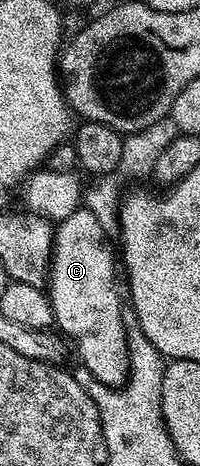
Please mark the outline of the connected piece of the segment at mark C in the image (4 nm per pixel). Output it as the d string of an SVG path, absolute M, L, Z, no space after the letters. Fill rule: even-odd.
M84 205L79 206L76 211L69 213L69 217L58 220L55 227L55 248L51 254L51 273L47 277L46 290L51 296L51 308L55 314L54 326L73 344L73 351L79 354L78 362L85 369L89 369L89 373L93 373L93 377L97 377L97 381L101 381L107 387L122 387L127 381L129 373L129 349L127 348L127 338L125 337L125 325L123 324L124 304L119 304L119 291L115 288L115 263L117 267L117 251L111 248L112 240L107 237L105 231L101 229L100 222L94 217Z

